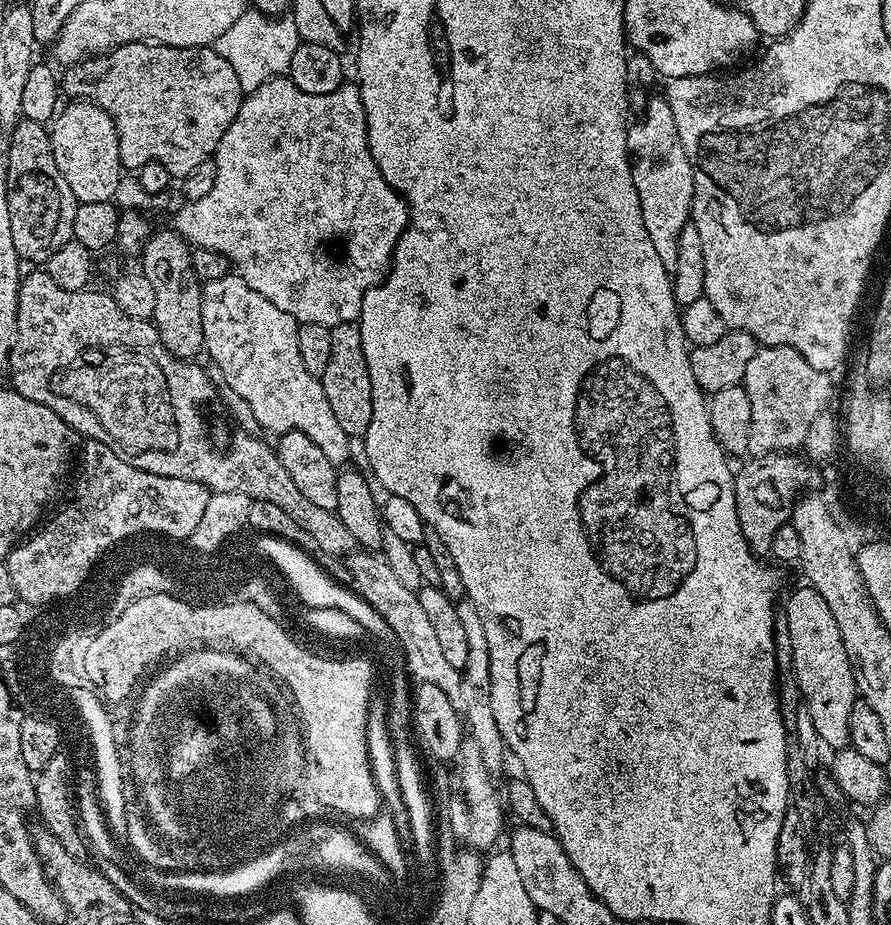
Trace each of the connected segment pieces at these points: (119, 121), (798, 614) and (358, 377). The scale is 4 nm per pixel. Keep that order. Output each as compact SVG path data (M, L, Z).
M141 42L124 44L97 58L89 58L73 65L62 76L62 88L72 98L87 98L113 120L117 130L120 160L125 169L142 169L148 163L162 164L172 178L189 176L202 162L213 159L222 134L234 122L245 93L240 88L238 74L226 58L216 53L215 47L171 48L165 44Z
M803 586L797 592L792 592L788 596L788 601L784 604L784 628L788 631L788 652L792 655L792 672L796 685L800 687L800 695L802 697L803 707L806 709L806 720L812 723L812 728L832 747L832 750L849 747L848 742L848 722L850 720L850 710L854 706L854 702L858 698L856 690L856 679L852 673L850 666L850 658L846 654L846 646L842 646L842 634L838 630L838 622L834 622L834 614L830 614L830 606L826 606L826 598L822 598L822 594L818 594L811 586Z
M359 323L333 324L330 334L330 362L320 377L322 390L326 390L326 402L334 410L342 430L349 438L363 437L366 426L370 426L372 413L372 387L370 370L366 370L366 354L362 354L362 334Z

